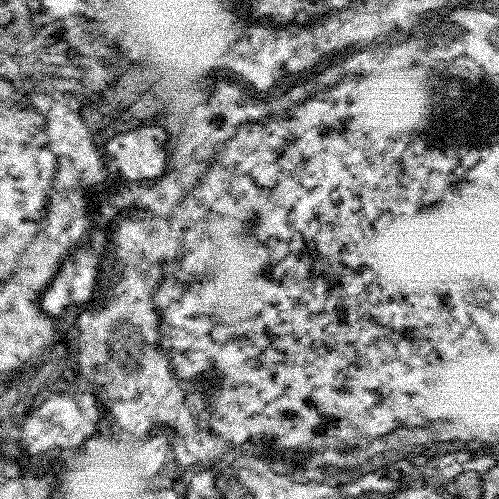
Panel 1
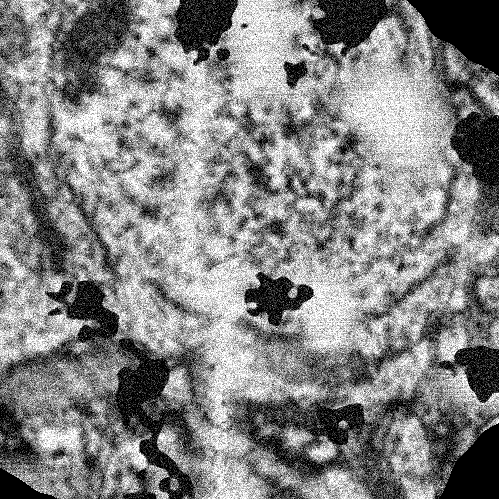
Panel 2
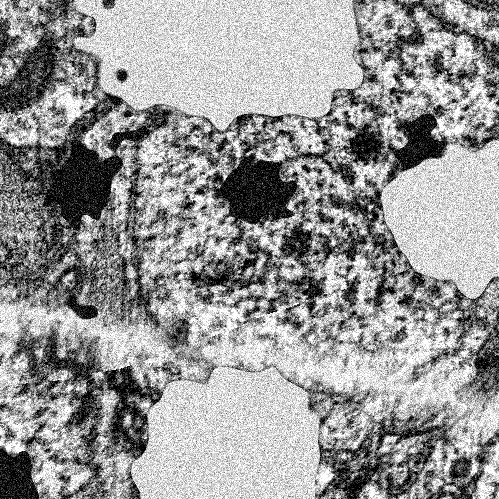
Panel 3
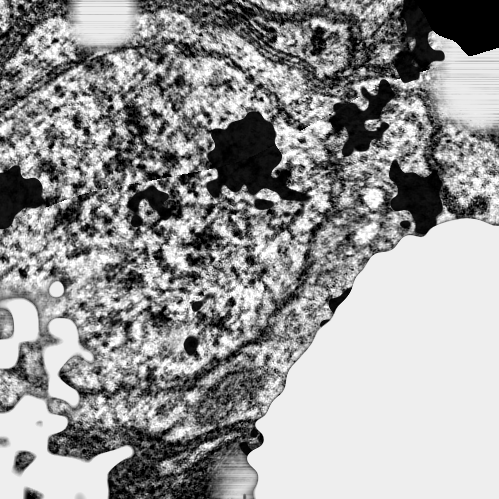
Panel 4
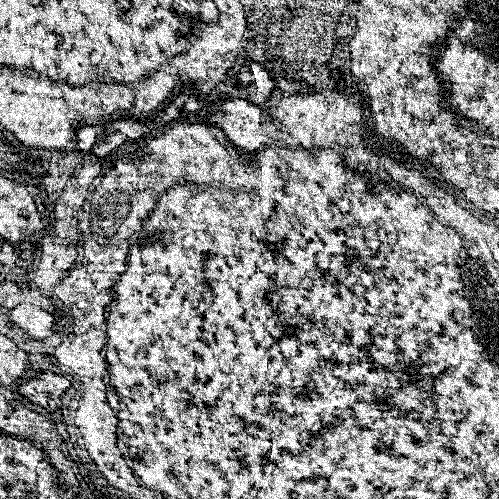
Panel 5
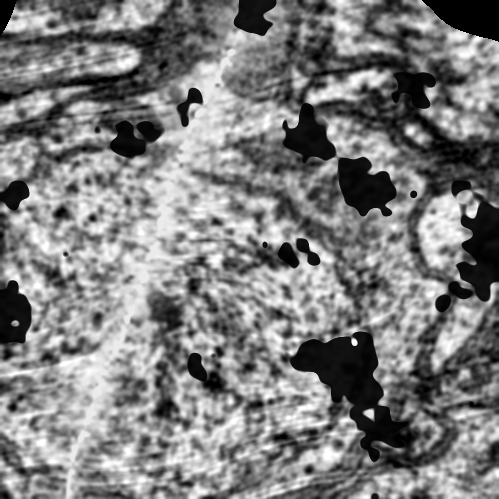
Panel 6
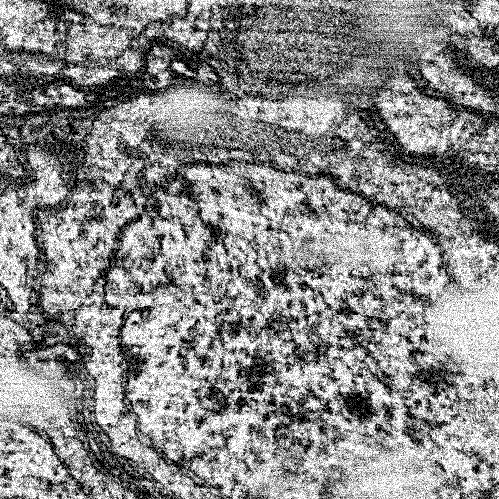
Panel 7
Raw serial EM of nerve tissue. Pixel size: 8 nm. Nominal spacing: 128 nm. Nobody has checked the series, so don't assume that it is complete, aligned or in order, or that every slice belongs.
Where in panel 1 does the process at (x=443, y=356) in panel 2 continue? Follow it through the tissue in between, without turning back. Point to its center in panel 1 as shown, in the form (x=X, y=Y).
(x=149, y=459)

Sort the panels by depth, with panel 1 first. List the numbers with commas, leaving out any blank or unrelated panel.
1, 5, 2, 3, 7, 6, 4

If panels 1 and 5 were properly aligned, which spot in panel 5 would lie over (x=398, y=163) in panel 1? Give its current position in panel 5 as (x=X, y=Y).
(x=418, y=308)

